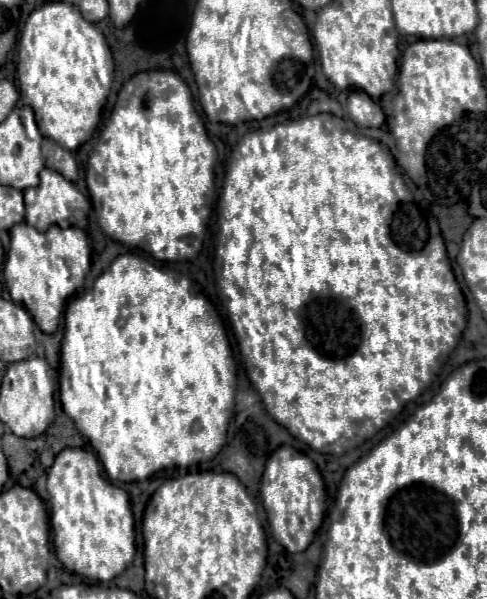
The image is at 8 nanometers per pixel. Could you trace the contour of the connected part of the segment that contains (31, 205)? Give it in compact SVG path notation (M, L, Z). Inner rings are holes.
M44 168L40 172L40 184L30 192L24 190L24 204L26 204L26 222L40 232L48 230L52 224L58 224L62 228L68 228L72 224L86 228L86 216L90 210L90 202L72 182L68 182L56 170Z

